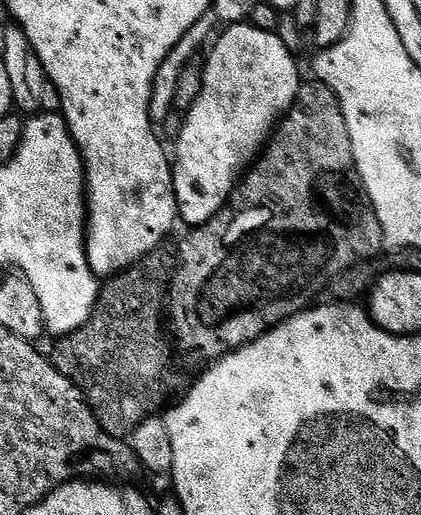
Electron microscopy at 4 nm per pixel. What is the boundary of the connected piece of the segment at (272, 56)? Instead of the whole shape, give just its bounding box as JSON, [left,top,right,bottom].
[172,22,300,226]

